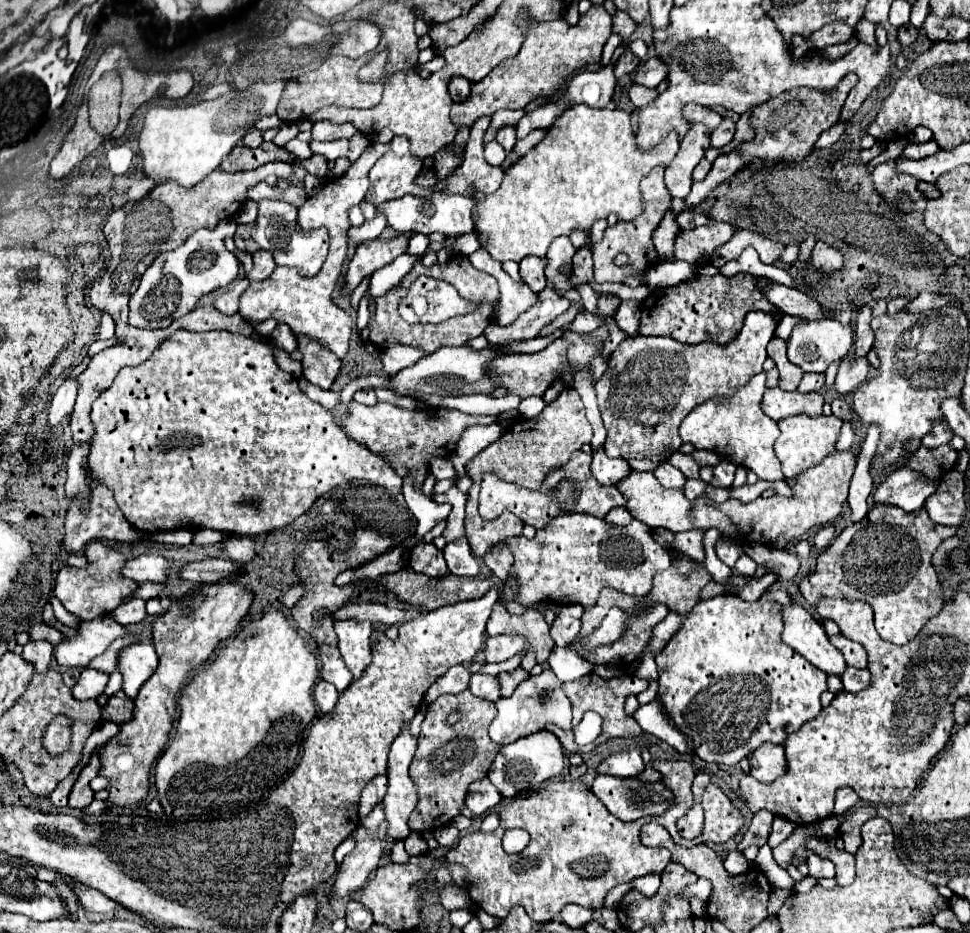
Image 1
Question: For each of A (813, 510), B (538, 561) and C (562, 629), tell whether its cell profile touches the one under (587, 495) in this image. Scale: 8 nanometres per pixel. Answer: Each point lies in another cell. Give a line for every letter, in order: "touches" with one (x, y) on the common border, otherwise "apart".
A: touches (623, 495)
B: touches (572, 512)
C: apart

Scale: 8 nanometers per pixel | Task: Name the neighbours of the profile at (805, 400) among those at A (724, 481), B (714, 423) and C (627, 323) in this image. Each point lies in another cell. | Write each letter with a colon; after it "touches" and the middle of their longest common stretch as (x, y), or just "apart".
A: apart
B: touches (763, 410)
C: apart

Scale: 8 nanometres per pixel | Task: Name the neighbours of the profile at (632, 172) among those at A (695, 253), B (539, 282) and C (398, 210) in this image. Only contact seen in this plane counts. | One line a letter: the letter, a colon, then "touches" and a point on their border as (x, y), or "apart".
A: apart
B: touches (532, 255)
C: touches (472, 216)

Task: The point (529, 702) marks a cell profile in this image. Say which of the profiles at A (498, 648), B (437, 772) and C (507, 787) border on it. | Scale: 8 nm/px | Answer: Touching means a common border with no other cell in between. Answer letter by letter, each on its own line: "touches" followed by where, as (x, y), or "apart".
A: apart
B: touches (491, 723)
C: touches (527, 735)

